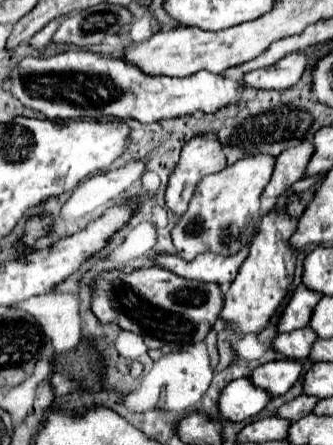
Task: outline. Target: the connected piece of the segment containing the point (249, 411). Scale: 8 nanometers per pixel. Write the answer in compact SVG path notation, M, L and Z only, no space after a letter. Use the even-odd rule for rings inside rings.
M237 378L223 388L219 398L219 412L233 422L241 422L257 416L271 400L273 396L255 386L251 378Z

